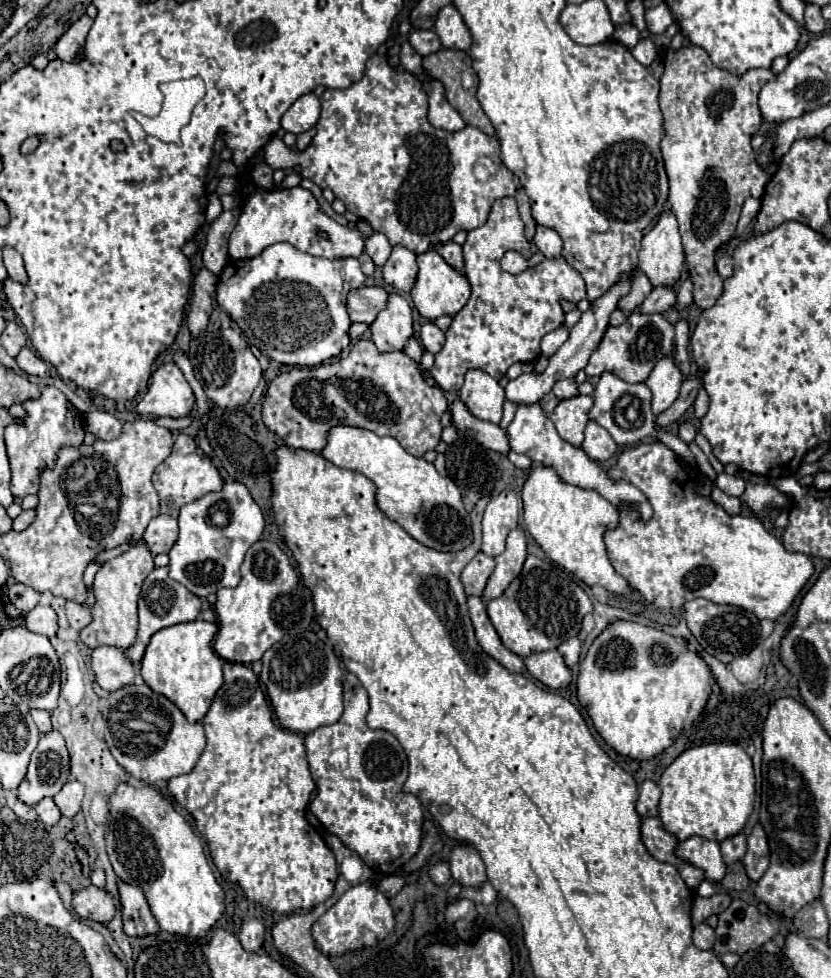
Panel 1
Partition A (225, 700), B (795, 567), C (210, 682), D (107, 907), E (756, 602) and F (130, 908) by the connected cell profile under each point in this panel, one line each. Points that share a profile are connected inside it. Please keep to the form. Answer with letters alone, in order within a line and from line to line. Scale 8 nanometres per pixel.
A
B E
C
D
F

